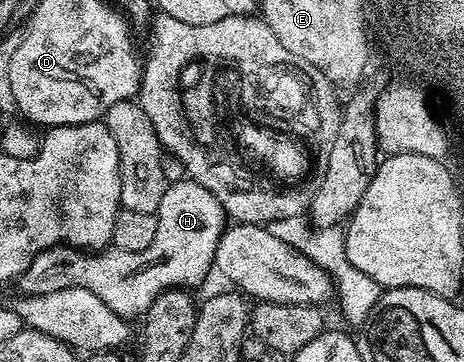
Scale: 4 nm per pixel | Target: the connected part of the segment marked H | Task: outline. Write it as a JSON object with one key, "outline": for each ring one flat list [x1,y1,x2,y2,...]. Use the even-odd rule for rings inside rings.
{"outline":[[185,177,176,183,167,183,166,192,160,201,158,210,158,224,156,225,156,237,148,249,142,249,140,253,128,253,124,249,110,245,105,249,95,250,87,253,77,247,49,247,41,251,28,265,24,274,18,276,16,286,22,295,39,295,40,293,56,293,60,289,88,289,121,315,123,319,133,320,133,315,145,316,146,311,154,301,165,291,175,289,194,289,197,283,206,279,206,274,211,273,215,266,217,245,220,243,221,235,225,233,228,226,228,216,222,208,222,200,213,195,204,185]]}

